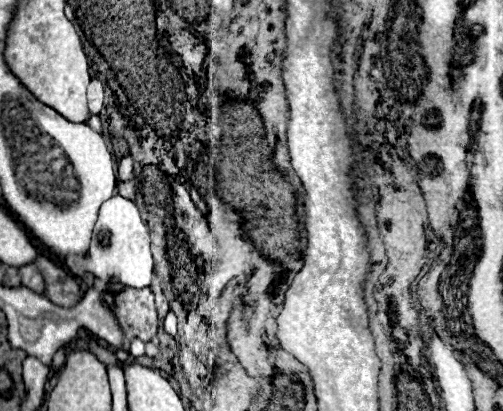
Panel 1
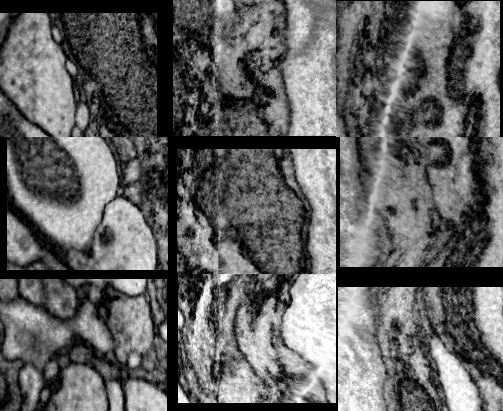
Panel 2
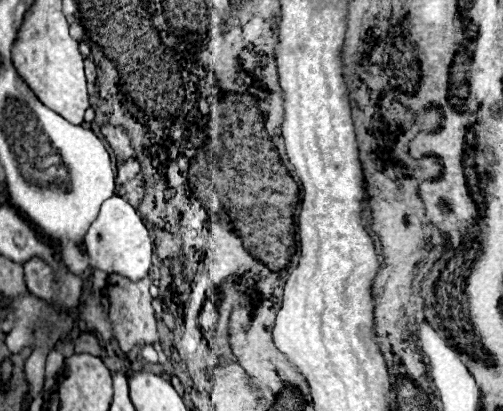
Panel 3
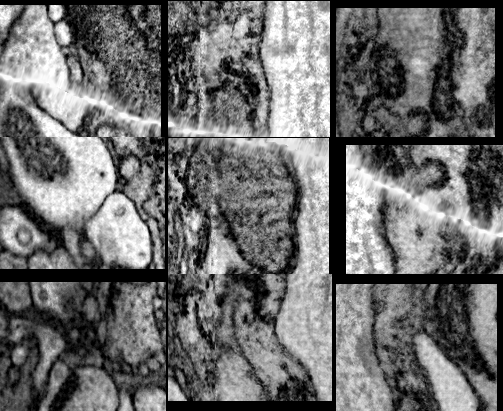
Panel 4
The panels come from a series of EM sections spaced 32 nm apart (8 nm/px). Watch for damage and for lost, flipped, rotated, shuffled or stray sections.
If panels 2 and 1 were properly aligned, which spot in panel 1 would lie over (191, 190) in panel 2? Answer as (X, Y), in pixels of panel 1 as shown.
(185, 172)

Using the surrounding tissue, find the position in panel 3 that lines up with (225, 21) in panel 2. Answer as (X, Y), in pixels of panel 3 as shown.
(222, 16)

